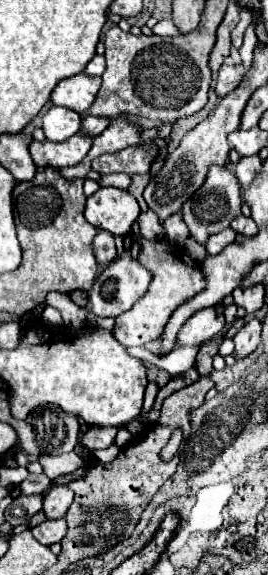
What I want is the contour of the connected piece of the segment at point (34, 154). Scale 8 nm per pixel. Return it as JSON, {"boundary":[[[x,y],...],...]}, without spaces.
{"boundary":[[[75,134],[65,142],[49,142],[49,140],[31,142],[29,154],[39,168],[75,166],[87,154],[87,150],[91,148],[91,142],[93,140],[89,136],[81,136],[81,134]]]}

